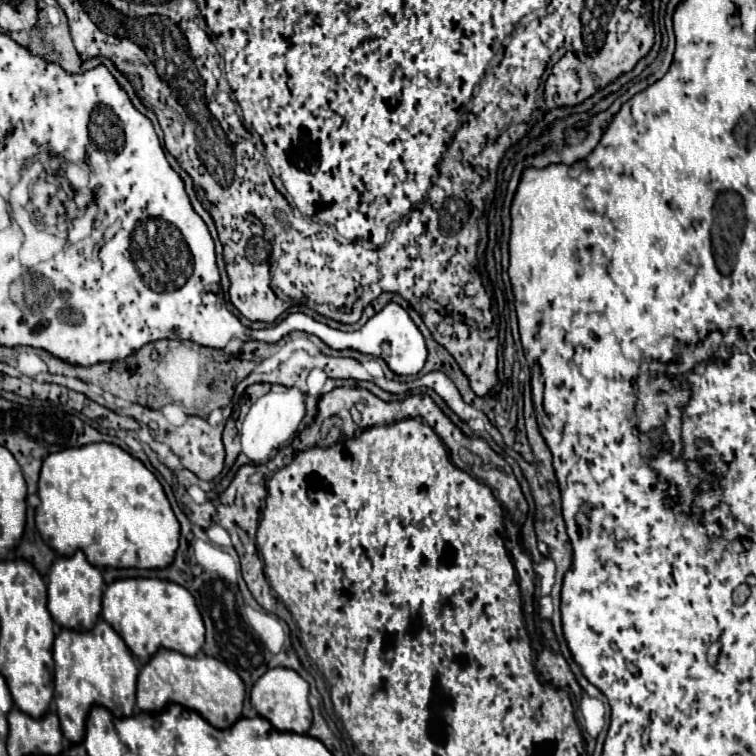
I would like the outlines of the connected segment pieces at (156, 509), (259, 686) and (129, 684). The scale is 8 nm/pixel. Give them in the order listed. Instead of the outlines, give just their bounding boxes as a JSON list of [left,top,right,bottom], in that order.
[[36,443,180,569],[250,667,312,733],[54,619,138,743]]

